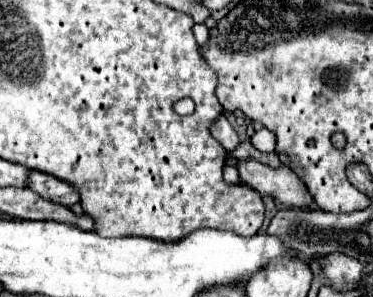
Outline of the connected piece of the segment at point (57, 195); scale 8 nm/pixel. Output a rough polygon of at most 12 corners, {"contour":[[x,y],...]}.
{"contour":[[41,171],[29,173],[27,187],[43,199],[71,207],[79,193]]}

